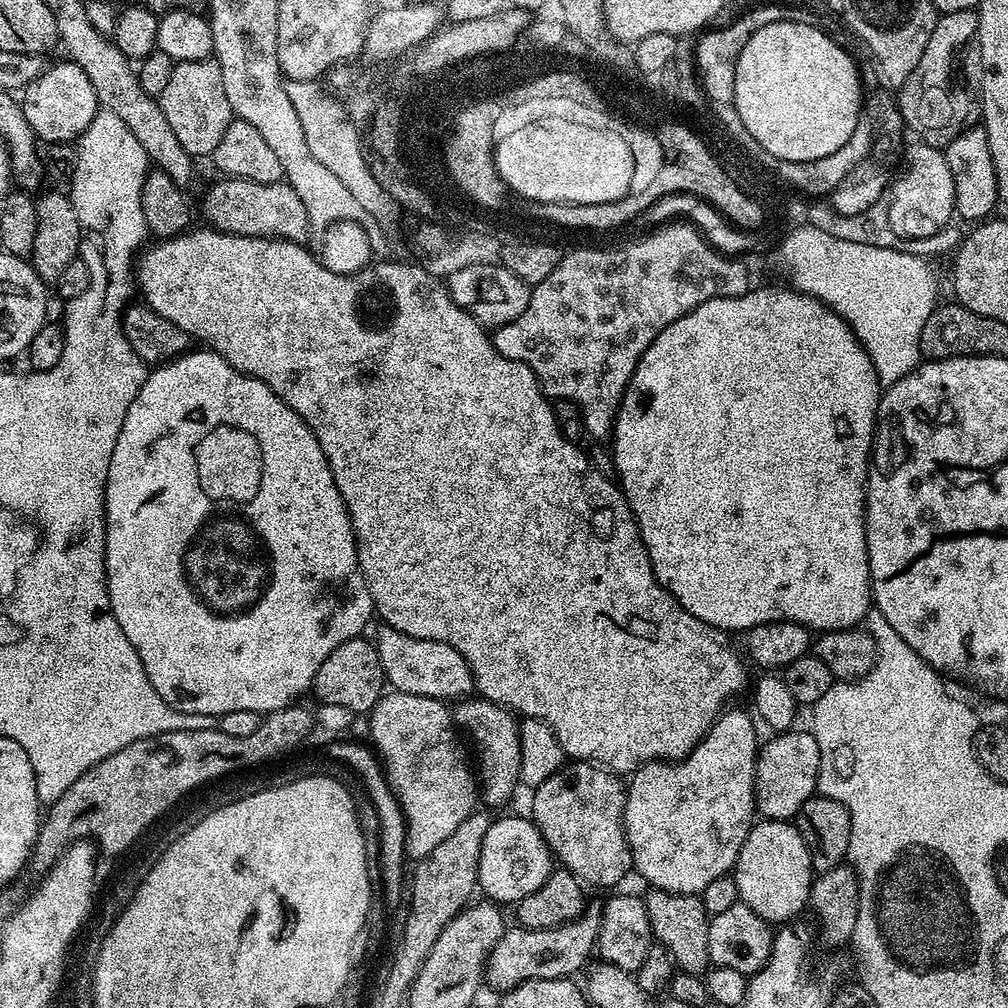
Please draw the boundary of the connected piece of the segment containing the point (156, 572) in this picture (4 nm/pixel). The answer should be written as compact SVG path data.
M189 350L183 356L177 356L176 359L167 361L159 366L153 367L144 377L144 385L138 390L134 402L130 402L130 410L126 410L126 422L122 422L122 430L118 434L118 442L114 442L114 454L110 458L110 474L106 482L106 574L108 575L108 593L110 594L110 606L114 618L118 618L118 626L122 626L122 634L130 638L130 646L138 650L138 658L142 658L142 666L158 694L170 706L174 706L180 712L189 712L190 714L202 714L203 716L215 716L217 718L225 716L230 710L254 710L261 714L277 712L279 708L286 708L297 703L296 700L304 691L312 688L312 680L318 674L318 666L326 662L326 658L342 642L355 640L361 635L360 632L368 624L368 619L373 619L374 605L372 595L368 589L368 584L364 581L364 575L360 572L360 563L358 562L358 550L356 549L356 535L352 529L352 519L348 517L348 507L344 504L342 494L334 482L334 474L326 460L326 454L322 452L322 446L318 444L318 438L304 419L266 382L262 382L253 376L247 376L245 372L239 372L230 362L226 362L217 352L211 350L200 350L204 352L195 352Z

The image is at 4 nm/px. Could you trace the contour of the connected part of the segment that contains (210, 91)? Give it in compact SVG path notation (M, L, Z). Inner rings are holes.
M212 58L173 63L170 82L166 90L162 90L158 101L175 137L193 158L211 157L212 151L218 146L218 142L222 142L222 136L234 119L230 98L226 98L222 70Z

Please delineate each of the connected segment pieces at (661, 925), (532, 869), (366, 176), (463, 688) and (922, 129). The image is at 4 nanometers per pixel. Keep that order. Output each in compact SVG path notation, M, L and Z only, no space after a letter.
M652 888L649 893L649 896L643 897L643 902L650 918L650 930L655 943L661 944L672 955L672 961L681 973L703 977L710 968L710 917L699 895L674 894L663 892L660 888Z
M504 816L501 820L493 819L486 830L486 838L482 838L482 850L478 858L478 874L476 883L479 891L485 892L489 901L497 905L515 906L520 903L522 898L534 894L554 871L554 857L552 851L548 849L548 843L542 838L542 834L536 829L536 825L531 819L520 816Z
M312 84L286 85L286 92L298 113L298 118L301 119L310 154L321 162L326 170L333 171L341 179L346 190L349 190L350 194L365 207L368 214L378 222L386 224L391 215L391 201L368 167L363 145L362 148L360 146L359 127L344 118L340 108L328 102L328 98L320 95L320 90Z
M387 626L381 629L374 636L374 643L382 662L384 679L395 691L445 702L456 702L473 695L472 671L466 658L462 658L462 654L458 654L454 646L446 646L446 642L419 640L402 630Z
M958 10L945 12L937 19L934 30L930 34L930 42L926 42L926 50L922 50L922 58L918 58L918 66L910 74L910 78L898 90L900 116L903 118L907 131L917 132L919 139L925 144L943 149L951 140L958 138L958 134L965 128L971 128L981 119L982 113L977 97L968 93L964 80L960 77L960 55L976 38L979 15L973 10Z

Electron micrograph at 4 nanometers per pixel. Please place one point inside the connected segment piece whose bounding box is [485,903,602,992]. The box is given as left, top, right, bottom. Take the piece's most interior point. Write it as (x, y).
(523, 954)

